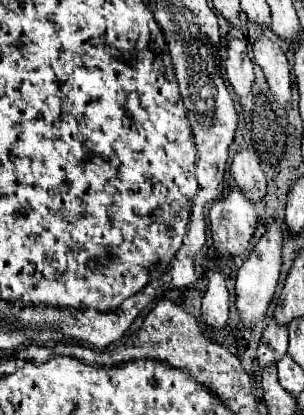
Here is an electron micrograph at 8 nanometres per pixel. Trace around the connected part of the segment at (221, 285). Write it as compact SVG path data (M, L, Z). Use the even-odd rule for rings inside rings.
M216 269L208 273L208 289L202 299L202 321L212 329L222 329L228 321L228 289L224 275Z

